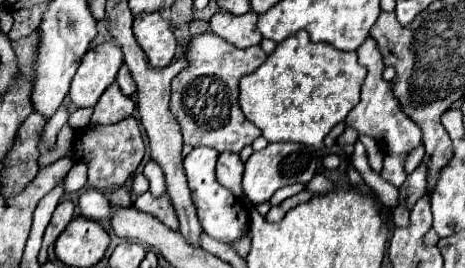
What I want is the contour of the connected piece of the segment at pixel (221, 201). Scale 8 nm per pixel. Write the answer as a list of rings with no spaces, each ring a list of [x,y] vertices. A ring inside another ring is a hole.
[[[207,147],[193,149],[193,153],[185,157],[185,173],[187,173],[187,183],[191,189],[191,197],[197,207],[197,215],[199,215],[203,231],[217,241],[231,243],[247,233],[249,213],[247,213],[243,201],[239,201],[239,205],[237,205],[235,195],[229,189],[225,189],[223,185],[219,185],[219,181],[215,177],[217,157],[219,157],[219,153],[215,153],[215,149],[207,149]]]

